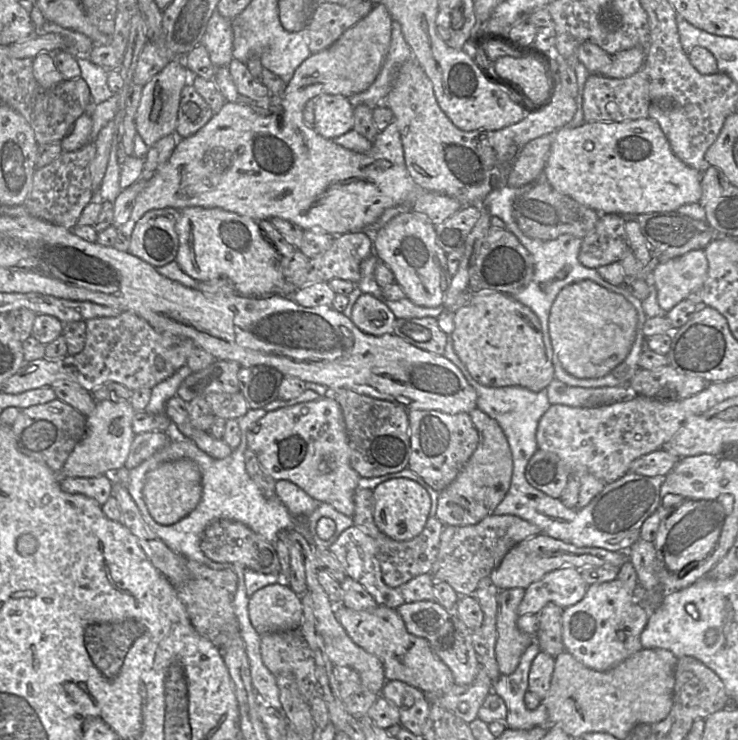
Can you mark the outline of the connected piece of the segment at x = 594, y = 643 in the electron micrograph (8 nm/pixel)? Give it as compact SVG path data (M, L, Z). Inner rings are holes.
M619 579L590 585L578 603L563 610L562 638L565 651L590 669L607 671L643 649L640 635L649 615L650 611L638 603L635 594L629 592ZM619 631L624 632L625 640L617 638Z

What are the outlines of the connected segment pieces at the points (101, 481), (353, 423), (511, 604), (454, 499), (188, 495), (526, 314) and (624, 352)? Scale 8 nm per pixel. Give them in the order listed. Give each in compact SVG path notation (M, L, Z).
M100 475L93 478L68 477L60 482L61 489L70 494L83 494L103 505L112 495L113 478Z
M328 388L324 397L335 400L341 407L348 439L349 462L361 477L383 476L408 467L410 437L407 411L392 402L347 389Z
M523 588L502 589L498 594L496 659L502 675L512 674L520 659L535 641L535 635L518 628L518 606L525 594Z
M478 408L470 413L479 434L479 444L456 479L439 492L436 517L445 525L473 525L493 514L506 495L512 477L513 460L507 438L499 424Z
M182 458L164 462L146 474L142 490L151 517L159 524L169 526L177 523L198 505L202 496L202 477L198 465Z
M499 292L475 294L467 305L454 314L451 338L455 353L472 378L485 387L520 386L532 392L540 392L554 379L553 366L547 358L541 324L537 316L511 295Z
M591 280L564 287L554 300L548 319L553 352L569 375L597 379L607 375L629 354L636 336L638 315L622 295Z

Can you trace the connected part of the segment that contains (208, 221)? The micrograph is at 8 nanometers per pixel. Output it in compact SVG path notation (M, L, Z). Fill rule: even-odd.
M185 207L179 210L176 262L198 282L228 279L237 293L248 298L278 294L285 277L282 256L263 236L258 222L221 208Z

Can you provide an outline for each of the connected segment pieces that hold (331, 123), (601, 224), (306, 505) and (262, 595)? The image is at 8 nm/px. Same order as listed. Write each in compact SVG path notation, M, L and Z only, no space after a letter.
M323 94L314 100L312 129L323 138L332 140L352 130L354 107L341 95Z
M620 215L601 216L595 226L582 239L578 260L589 269L620 262L630 249L625 231L625 221Z
M288 480L276 481L275 492L288 512L299 521L294 525L294 529L299 531L309 543L312 543L312 536L304 525L303 519L313 512L319 503L325 502L317 501L299 486Z
M283 580L264 586L249 597L249 619L259 636L299 629L302 613L301 595L296 594Z

